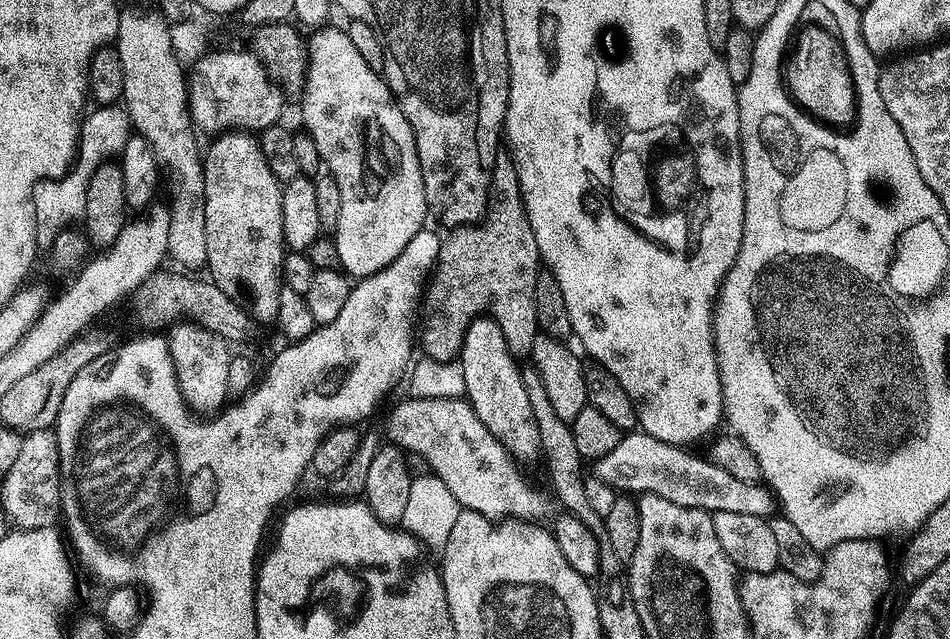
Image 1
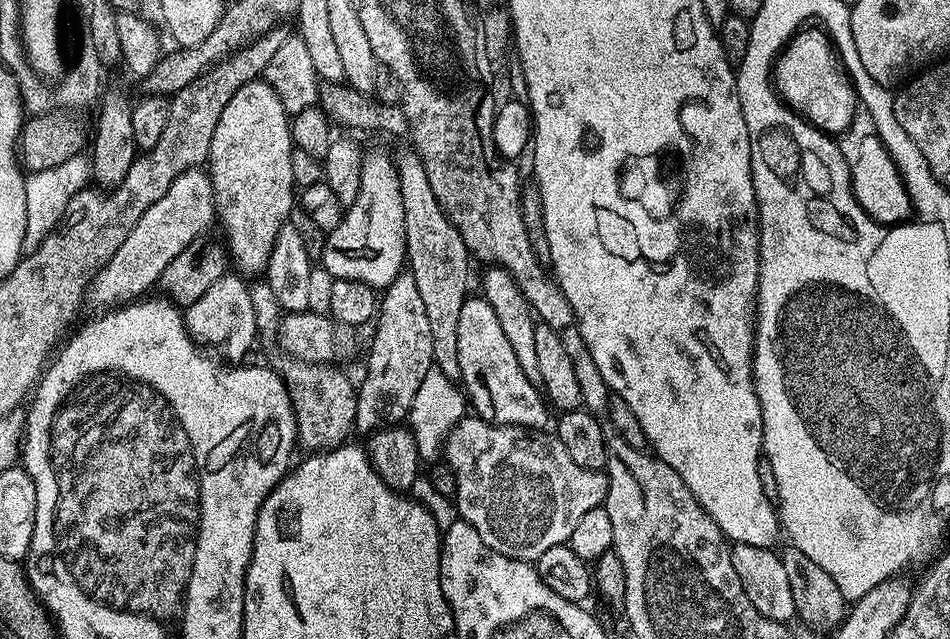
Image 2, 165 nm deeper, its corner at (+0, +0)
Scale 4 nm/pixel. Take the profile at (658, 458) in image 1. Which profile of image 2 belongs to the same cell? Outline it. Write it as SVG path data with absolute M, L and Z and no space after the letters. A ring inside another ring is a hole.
M465 415L446 440L446 463L456 480L454 501L459 519L468 524L494 550L515 560L536 562L550 547L568 544L578 526L578 518L601 507L608 493L608 478L603 471L583 468L566 454L560 437L548 430L510 428L490 424L475 415Z

